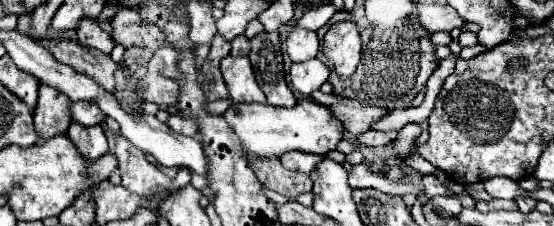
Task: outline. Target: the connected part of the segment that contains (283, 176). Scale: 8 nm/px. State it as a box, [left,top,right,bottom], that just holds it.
[249,158,313,200]

